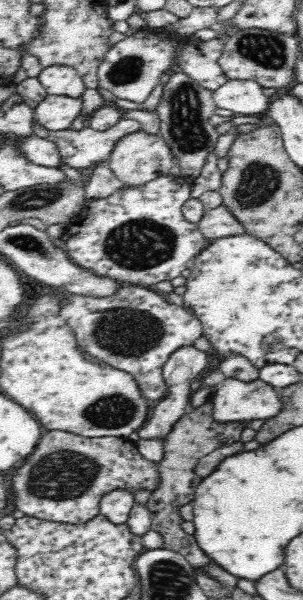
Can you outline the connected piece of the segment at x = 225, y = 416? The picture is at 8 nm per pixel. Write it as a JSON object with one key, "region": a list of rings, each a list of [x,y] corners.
{"region":[[[226,378],[213,392],[213,418],[219,422],[242,422],[262,419],[268,421],[273,415],[281,412],[280,392],[273,385],[257,378],[254,380],[240,380]]]}

